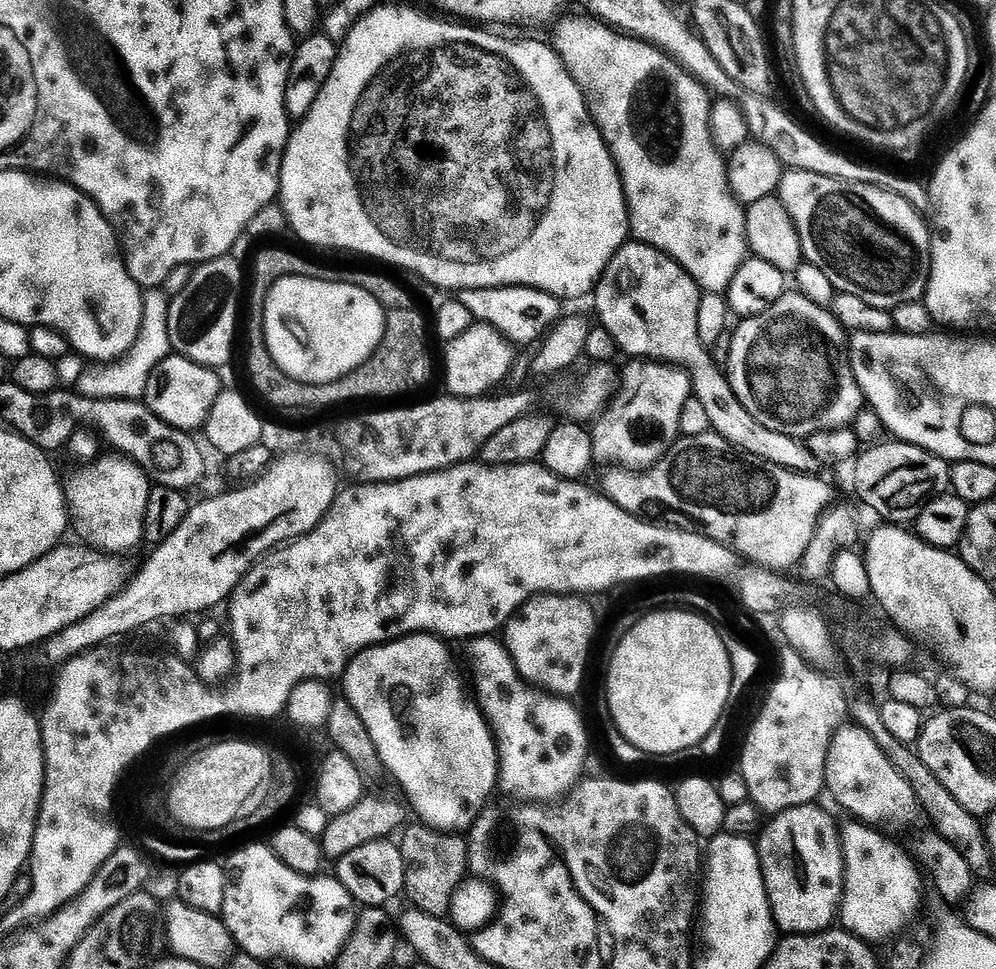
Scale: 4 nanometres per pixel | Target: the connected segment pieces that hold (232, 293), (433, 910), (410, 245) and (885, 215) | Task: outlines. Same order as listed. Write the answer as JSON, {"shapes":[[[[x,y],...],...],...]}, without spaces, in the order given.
{"shapes":[[[[235,255],[219,256],[217,260],[208,260],[195,269],[189,285],[182,294],[170,300],[169,306],[169,338],[172,343],[171,351],[178,356],[193,360],[213,370],[221,370],[232,360],[232,343],[236,340],[236,319],[241,319],[240,291],[246,288],[246,272],[240,269]]],[[[423,822],[415,823],[409,823],[398,840],[404,861],[408,864],[404,892],[412,899],[411,907],[444,918],[451,913],[454,894],[470,872],[468,842],[463,835],[444,832],[441,828],[432,828]]],[[[384,4],[372,9],[356,22],[356,25],[348,31],[348,36],[342,42],[339,49],[336,65],[322,90],[318,94],[318,102],[310,106],[310,114],[299,121],[291,129],[288,137],[288,145],[284,151],[284,161],[280,167],[280,191],[278,193],[279,203],[284,209],[287,223],[301,236],[308,244],[317,244],[320,248],[345,248],[348,252],[357,252],[360,256],[373,256],[376,260],[385,260],[396,268],[405,268],[408,272],[417,272],[424,280],[437,284],[440,288],[456,288],[455,290],[472,288],[510,288],[513,285],[520,285],[526,288],[536,288],[539,291],[548,292],[557,298],[564,296],[584,296],[595,289],[599,279],[604,275],[616,251],[622,247],[630,236],[630,209],[628,199],[624,196],[624,181],[620,178],[620,171],[616,168],[616,161],[612,158],[612,151],[604,140],[593,119],[589,101],[586,93],[560,60],[555,47],[551,43],[539,44],[535,38],[529,38],[520,42],[504,42],[499,38],[491,37],[490,34],[476,26],[465,26],[460,22],[447,24],[444,20],[435,20],[416,8],[403,8],[400,4]]],[[[793,170],[783,173],[778,198],[798,230],[803,259],[822,270],[836,292],[854,294],[862,302],[870,302],[870,306],[889,310],[906,302],[923,301],[928,291],[928,275],[932,273],[934,236],[928,233],[928,224],[920,217],[920,208],[915,203],[874,185]]]]}

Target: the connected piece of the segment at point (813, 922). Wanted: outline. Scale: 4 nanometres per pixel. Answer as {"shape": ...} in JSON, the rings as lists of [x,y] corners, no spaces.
{"shape":[[[824,844],[824,848],[806,848],[806,868],[802,866],[800,888],[794,874],[764,876],[772,918],[784,934],[823,932],[833,927],[840,911],[840,897],[844,894],[844,851],[840,844]]]}

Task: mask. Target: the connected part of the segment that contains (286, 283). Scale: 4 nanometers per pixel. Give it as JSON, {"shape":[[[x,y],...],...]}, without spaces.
{"shape":[[[287,276],[268,291],[264,337],[274,362],[290,378],[303,384],[329,384],[372,357],[380,345],[385,319],[384,305],[358,286]]]}

